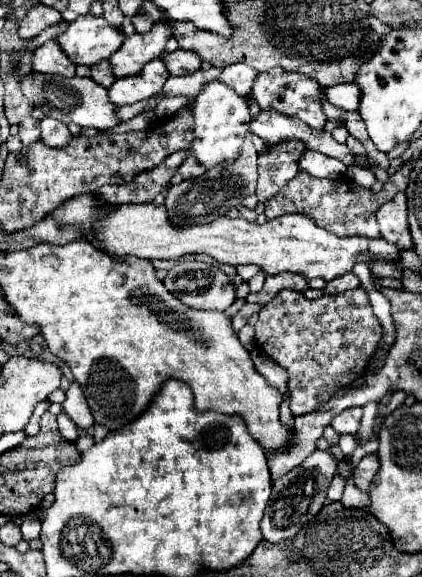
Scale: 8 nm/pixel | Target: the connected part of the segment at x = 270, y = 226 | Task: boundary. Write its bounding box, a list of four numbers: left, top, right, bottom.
[50,193,398,281]

